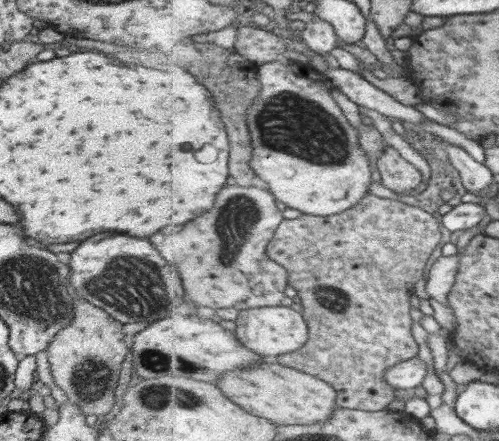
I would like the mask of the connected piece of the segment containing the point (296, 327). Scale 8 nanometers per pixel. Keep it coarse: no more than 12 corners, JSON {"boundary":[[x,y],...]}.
{"boundary":[[288,306],[240,311],[239,341],[272,359],[302,348],[310,330]]}

